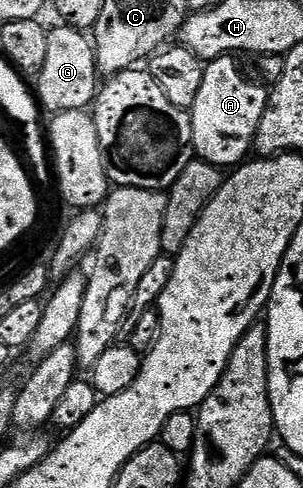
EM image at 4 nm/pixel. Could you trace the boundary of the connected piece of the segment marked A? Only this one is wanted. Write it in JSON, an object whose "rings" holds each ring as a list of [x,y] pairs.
{"rings":[[[233,56],[218,57],[204,71],[204,83],[196,103],[188,110],[192,123],[194,152],[201,160],[219,167],[237,167],[251,156],[254,136],[266,110],[267,86],[257,85],[242,74]]]}

